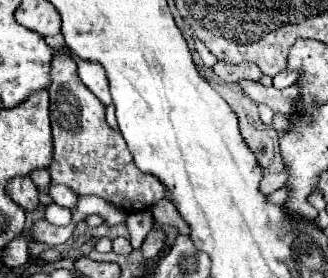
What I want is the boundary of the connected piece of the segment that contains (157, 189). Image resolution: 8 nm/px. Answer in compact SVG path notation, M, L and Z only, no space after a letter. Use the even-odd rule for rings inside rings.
M66 46L54 50L50 64L52 82L48 86L50 94L50 120L54 136L54 160L48 168L50 184L70 186L78 196L96 194L128 212L138 212L150 208L160 198L168 198L164 186L150 174L136 168L128 146L118 130L112 130L104 120L104 104L80 84L76 62Z

